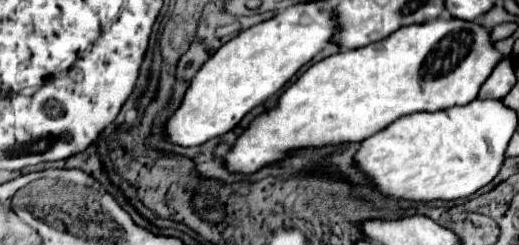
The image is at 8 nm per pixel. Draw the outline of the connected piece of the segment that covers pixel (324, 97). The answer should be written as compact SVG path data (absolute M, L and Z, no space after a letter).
M434 19L424 25L408 25L394 35L354 51L340 51L326 57L304 71L276 101L272 109L258 115L244 133L236 139L234 147L224 155L228 173L252 175L266 165L284 161L290 151L328 147L342 143L360 143L370 135L386 129L398 117L422 111L444 111L452 105L466 105L476 99L478 89L488 79L492 69L500 63L500 53L490 41L490 31L476 21Z

